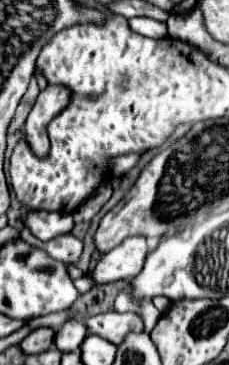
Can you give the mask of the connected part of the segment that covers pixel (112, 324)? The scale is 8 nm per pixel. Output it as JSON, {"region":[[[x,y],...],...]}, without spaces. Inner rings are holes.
{"region":[[[105,312],[105,314],[97,314],[85,320],[87,326],[87,334],[95,334],[105,338],[111,344],[121,344],[125,334],[135,330],[135,332],[143,332],[143,322],[137,314],[119,314],[119,312]]]}

